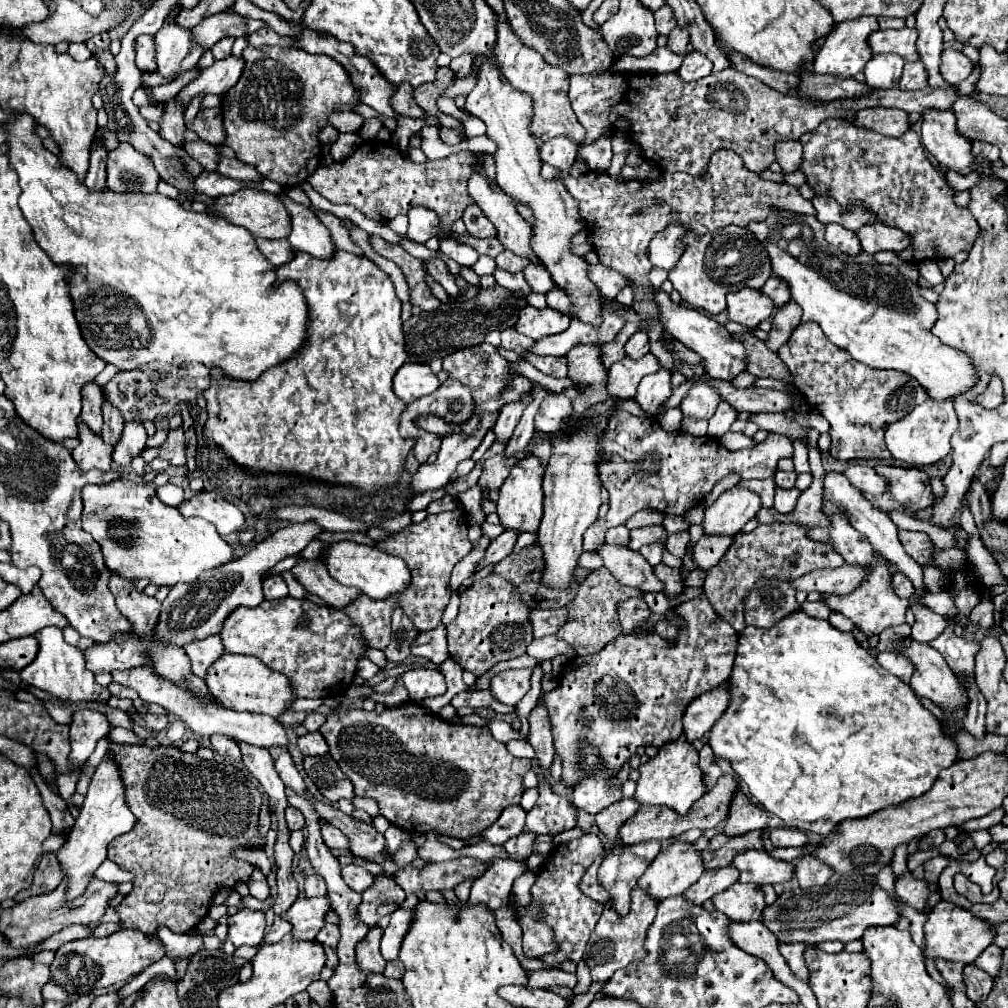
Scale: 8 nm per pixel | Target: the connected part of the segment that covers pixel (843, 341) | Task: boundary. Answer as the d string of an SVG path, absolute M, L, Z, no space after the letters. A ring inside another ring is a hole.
M771 213L771 217L767 217L767 221L749 225L749 231L755 233L759 243L763 243L767 247L767 251L771 255L773 275L783 277L789 283L793 299L803 309L803 321L815 321L823 329L827 339L831 343L835 343L837 347L845 349L847 353L851 353L851 357L855 361L861 361L873 369L895 369L895 371L907 373L909 377L915 377L919 381L919 385L927 391L929 399L935 399L935 401L953 401L957 395L961 395L967 389L977 385L979 375L977 375L977 367L971 361L971 357L963 351L943 345L931 333L931 329L939 317L937 307L933 303L929 303L927 299L923 299L919 295L919 285L915 281L907 279L905 275L901 275L895 265L881 265L875 261L873 255L865 255L865 253L851 257L851 255L845 255L843 251L827 245L825 237L823 237L825 227L819 221L815 221L815 217L799 217L797 213ZM791 223L807 225L813 233L811 247L805 245L807 249L803 249L803 253L799 253L799 255L793 255L787 251L789 241L783 235L785 233L783 229Z

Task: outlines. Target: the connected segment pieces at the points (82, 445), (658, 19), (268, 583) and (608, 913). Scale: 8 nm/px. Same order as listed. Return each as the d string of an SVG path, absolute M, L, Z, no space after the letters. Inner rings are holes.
M81 419L77 425L79 425L79 445L71 451L77 465L83 471L89 471L89 469L107 471L107 469L111 469L113 447L109 443L105 443L99 435L95 435Z
M663 5L661 9L655 11L655 25L657 25L657 31L661 35L669 35L671 29L677 25L677 19L675 19L673 11L667 5Z
M281 575L267 577L267 579L263 581L263 593L265 593L265 599L273 599L273 601L289 595L287 585L285 585L285 581L283 581Z
M639 887L633 889L631 897L633 897L631 911L625 917L617 915L617 911L611 907L611 903L605 903L605 909L601 913L601 919L599 919L595 931L589 937L589 943L587 943L583 961L589 965L593 981L609 981L615 971L625 969L629 963L639 961L639 959L645 957L645 945L643 943L645 943L647 929L649 929L649 925L655 919L657 901L651 899L651 895L647 895Z

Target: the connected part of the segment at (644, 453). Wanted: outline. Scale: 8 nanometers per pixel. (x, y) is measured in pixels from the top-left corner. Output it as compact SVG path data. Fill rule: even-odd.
M625 411L615 413L609 421L609 429L603 437L603 449L609 461L599 465L601 481L609 491L609 511L603 519L597 519L583 537L583 551L597 553L605 543L605 533L611 527L625 525L641 509L653 509L661 513L683 515L713 489L713 485L729 473L737 473L745 479L767 479L775 473L779 459L793 457L793 445L787 437L767 435L763 443L737 453L727 451L719 439L693 437L687 431L667 433L655 419L643 419Z

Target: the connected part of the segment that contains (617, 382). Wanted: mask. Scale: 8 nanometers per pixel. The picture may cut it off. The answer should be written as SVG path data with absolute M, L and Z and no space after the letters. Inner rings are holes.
M647 353L641 359L621 359L609 369L609 391L621 399L631 399L637 393L639 381L647 373L655 373L659 369L659 361L655 355Z

